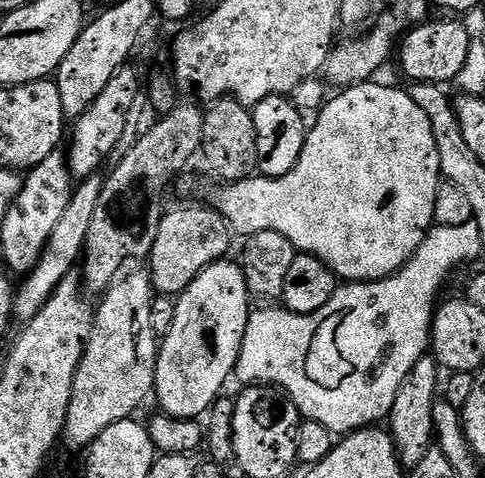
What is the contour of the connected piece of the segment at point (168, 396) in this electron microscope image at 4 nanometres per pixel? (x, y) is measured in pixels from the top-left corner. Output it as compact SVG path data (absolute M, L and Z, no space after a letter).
M233 259L217 260L200 274L196 274L186 289L176 300L176 318L172 330L161 341L158 349L158 365L154 371L153 395L158 396L158 404L163 413L181 420L198 420L209 413L215 400L223 395L226 379L234 376L238 364L240 346L244 342L245 327L250 321L252 295L246 288L245 274Z

